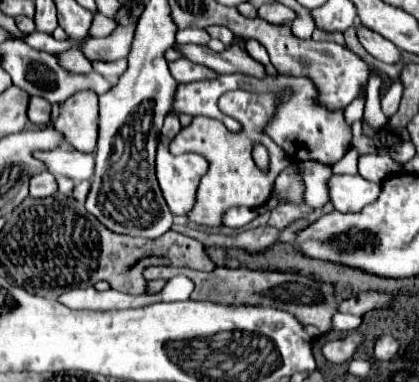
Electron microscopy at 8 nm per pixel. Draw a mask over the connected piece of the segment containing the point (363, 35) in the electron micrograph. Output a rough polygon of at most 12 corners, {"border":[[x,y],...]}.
{"border":[[355,25],[359,43],[383,63],[401,61],[399,49],[379,33]]}

